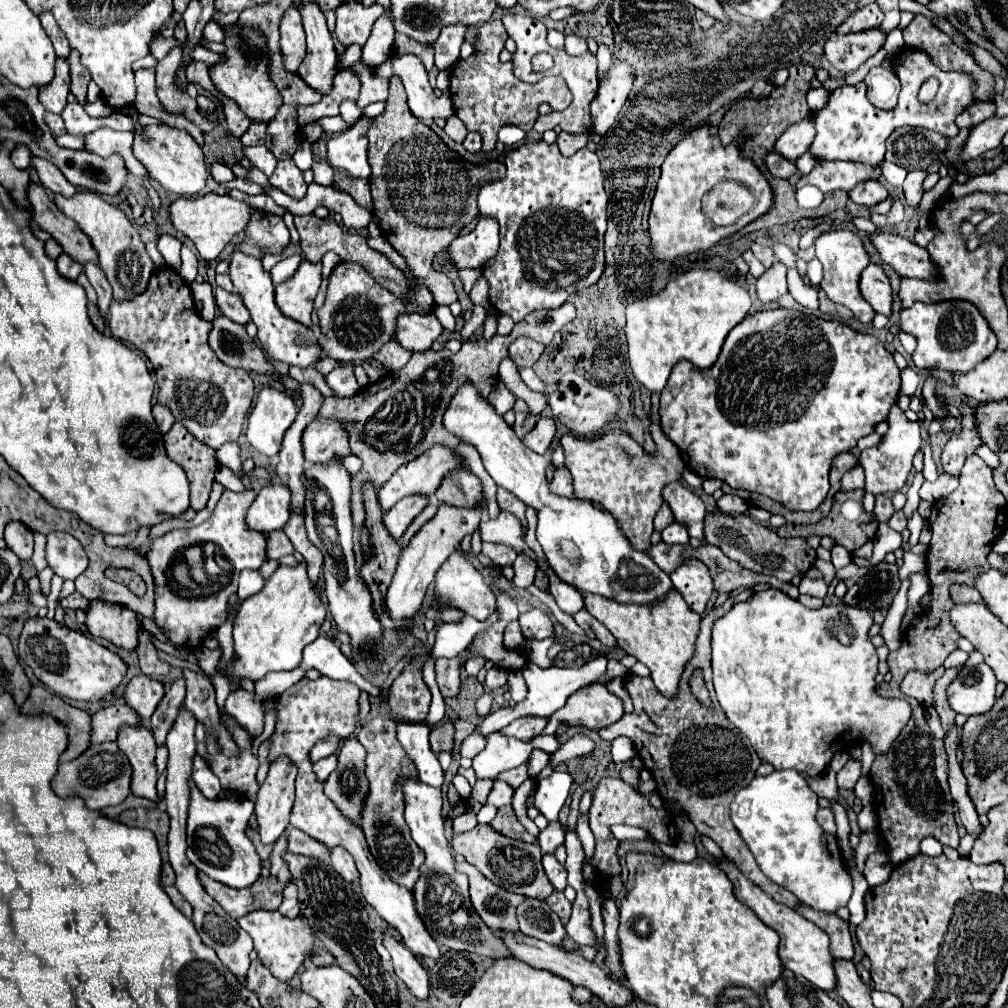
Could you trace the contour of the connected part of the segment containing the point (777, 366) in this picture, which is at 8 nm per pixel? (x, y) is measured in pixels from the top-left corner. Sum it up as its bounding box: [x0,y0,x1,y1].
[659,308,901,510]

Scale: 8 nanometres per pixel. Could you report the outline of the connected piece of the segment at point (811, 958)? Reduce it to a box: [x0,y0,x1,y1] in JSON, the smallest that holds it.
[717,860,837,992]

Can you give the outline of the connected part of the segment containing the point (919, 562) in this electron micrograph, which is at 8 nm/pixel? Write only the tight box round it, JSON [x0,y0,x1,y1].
[899,551,927,580]

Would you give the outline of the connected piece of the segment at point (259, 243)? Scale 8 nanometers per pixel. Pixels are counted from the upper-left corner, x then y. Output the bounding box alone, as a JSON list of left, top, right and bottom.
[241,206,289,258]

